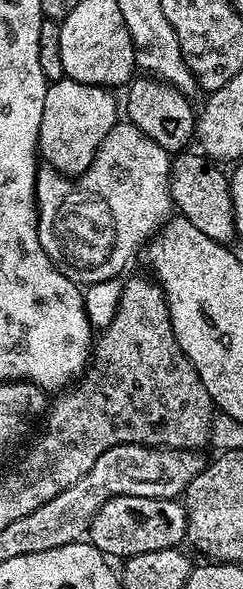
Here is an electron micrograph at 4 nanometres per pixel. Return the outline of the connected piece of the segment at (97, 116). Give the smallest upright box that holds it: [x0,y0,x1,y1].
[39,77,119,176]

